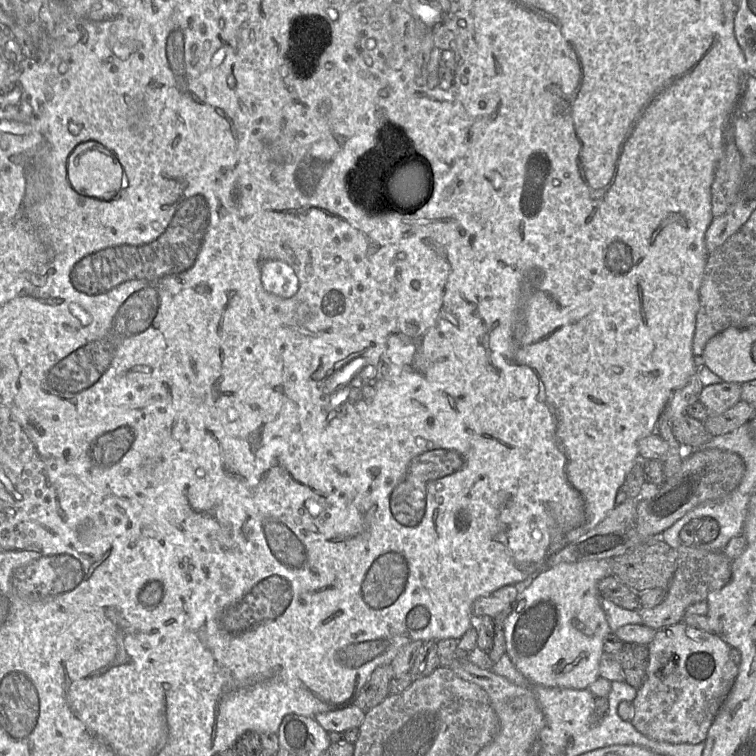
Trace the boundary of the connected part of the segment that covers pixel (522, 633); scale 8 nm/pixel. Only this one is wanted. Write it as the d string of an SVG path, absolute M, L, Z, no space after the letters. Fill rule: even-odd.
M611 559L560 563L542 570L530 586L519 592L504 622L506 654L517 670L534 684L552 688L588 689L599 676L606 637L612 633L601 607L598 583L612 576Z

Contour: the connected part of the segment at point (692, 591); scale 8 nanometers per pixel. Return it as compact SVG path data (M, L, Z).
M699 544L684 545L677 549L677 568L667 589L666 597L659 605L646 609L641 606L638 612L642 625L659 630L680 623L687 608L697 602L706 601L708 595L720 590L731 578L732 561L721 552L703 549Z

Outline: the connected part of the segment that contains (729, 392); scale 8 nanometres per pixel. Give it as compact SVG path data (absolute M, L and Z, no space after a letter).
M721 382L704 386L699 402L707 409L709 416L718 416L741 401L741 384Z

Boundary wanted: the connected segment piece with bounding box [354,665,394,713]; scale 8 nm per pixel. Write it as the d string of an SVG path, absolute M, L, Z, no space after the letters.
M390 665L377 667L362 687L354 705L366 713L380 704L389 695L389 682L392 677L394 676Z

